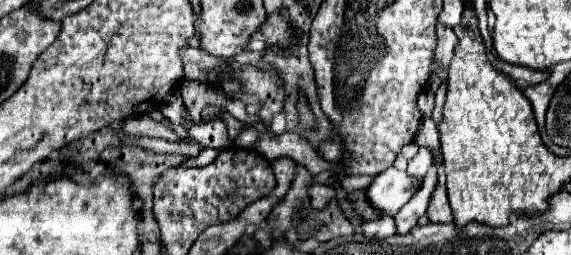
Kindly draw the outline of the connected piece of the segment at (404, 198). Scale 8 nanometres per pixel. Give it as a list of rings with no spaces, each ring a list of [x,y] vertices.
[[[391,166],[373,178],[367,188],[367,200],[379,214],[393,218],[415,192],[415,180],[411,180],[407,172]]]

